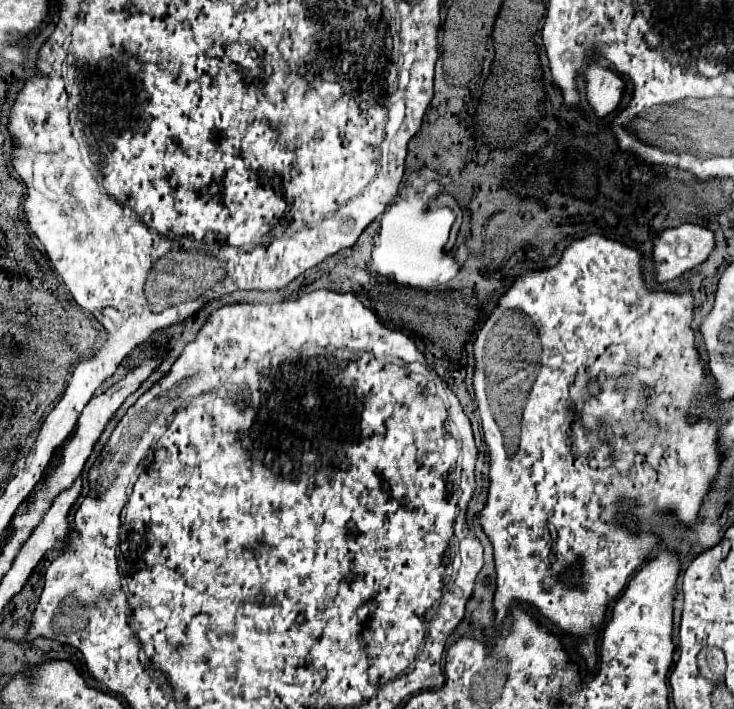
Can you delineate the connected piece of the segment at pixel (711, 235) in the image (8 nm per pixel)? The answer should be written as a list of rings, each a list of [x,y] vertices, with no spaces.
[[[684,223],[662,231],[654,241],[656,279],[666,283],[700,265],[712,253],[714,245],[716,233],[696,223]]]

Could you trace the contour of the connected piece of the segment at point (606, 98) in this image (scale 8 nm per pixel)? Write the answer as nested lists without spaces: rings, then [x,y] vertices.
[[[590,63],[586,77],[586,99],[598,117],[614,111],[622,99],[624,81],[604,63]]]

